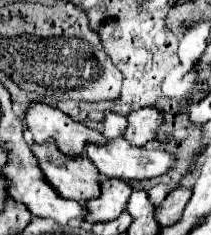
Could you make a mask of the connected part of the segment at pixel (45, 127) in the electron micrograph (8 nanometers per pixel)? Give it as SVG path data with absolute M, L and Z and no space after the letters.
M33 101L29 105L25 113L25 125L31 129L33 139L37 143L55 139L57 147L65 155L83 153L83 147L87 141L97 141L97 143L105 141L105 137L99 131L89 129L83 123L73 121L63 111L49 107L47 103L39 103L39 101Z

